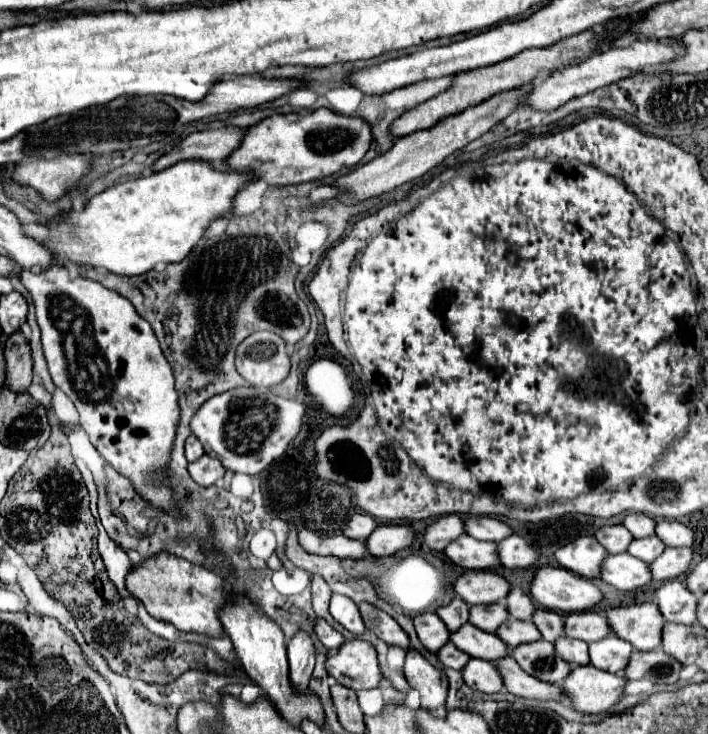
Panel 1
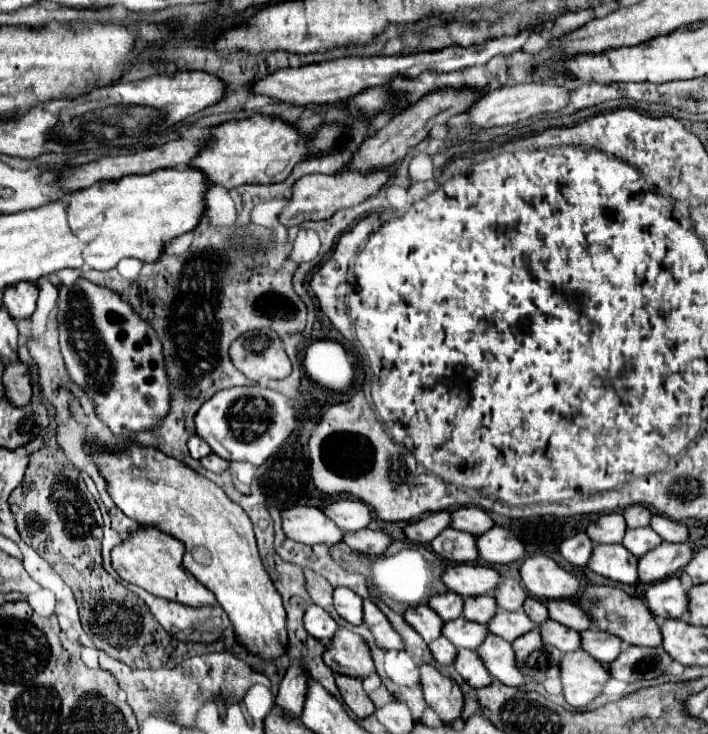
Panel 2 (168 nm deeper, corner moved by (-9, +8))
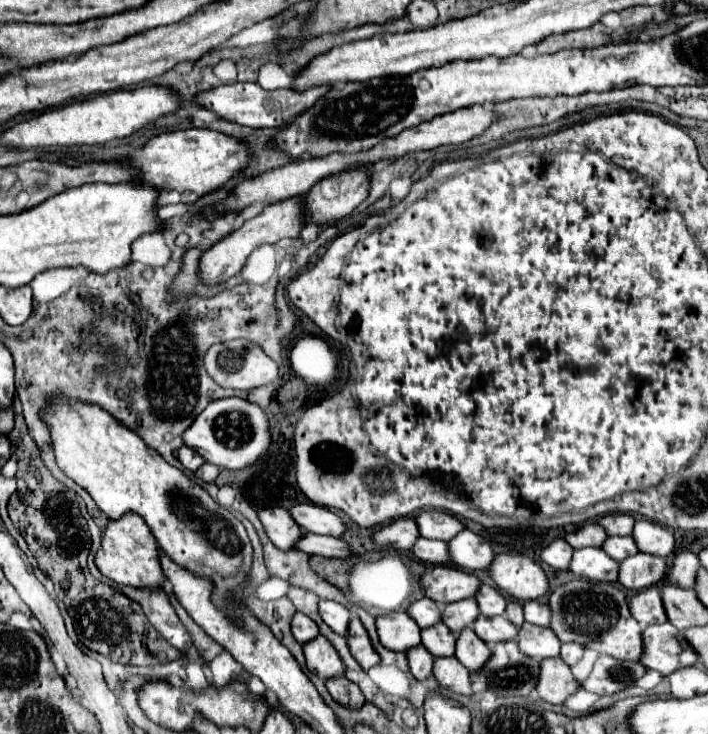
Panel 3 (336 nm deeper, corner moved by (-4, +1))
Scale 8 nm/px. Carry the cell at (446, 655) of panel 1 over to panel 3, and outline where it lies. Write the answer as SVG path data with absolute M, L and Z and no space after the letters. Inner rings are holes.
M410 647L406 651L406 659L408 659L408 667L410 667L410 673L414 675L416 681L422 681L426 677L432 675L432 663L434 663L434 657L422 647Z

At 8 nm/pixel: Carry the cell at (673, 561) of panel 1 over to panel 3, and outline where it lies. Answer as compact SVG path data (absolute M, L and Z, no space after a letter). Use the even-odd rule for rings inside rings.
M636 553L620 563L618 583L632 591L642 591L646 587L658 585L666 575L666 559L654 555Z

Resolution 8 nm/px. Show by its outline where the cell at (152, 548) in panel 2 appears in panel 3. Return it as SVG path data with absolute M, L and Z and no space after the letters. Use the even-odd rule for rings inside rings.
M132 511L124 513L116 521L108 521L106 529L102 531L102 545L94 557L94 563L104 577L120 585L162 587L166 581L158 559L158 543L150 533L150 529L146 527L144 519L140 515L134 515Z

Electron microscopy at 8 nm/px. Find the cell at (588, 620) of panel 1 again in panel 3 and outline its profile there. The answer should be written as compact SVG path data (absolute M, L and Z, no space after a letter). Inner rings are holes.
M526 601L522 607L524 607L524 619L528 623L548 627L548 623L550 623L550 607L544 601Z

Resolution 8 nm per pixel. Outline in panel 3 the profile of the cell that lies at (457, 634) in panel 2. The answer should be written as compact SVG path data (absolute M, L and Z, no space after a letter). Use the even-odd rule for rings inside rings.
M436 623L432 627L422 629L422 647L426 647L428 653L434 657L450 657L454 655L454 633L448 631L444 623Z

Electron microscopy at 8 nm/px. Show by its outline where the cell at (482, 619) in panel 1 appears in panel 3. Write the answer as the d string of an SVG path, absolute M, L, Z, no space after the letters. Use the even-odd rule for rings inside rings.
M462 599L456 603L448 603L442 609L442 623L454 635L458 635L458 631L462 631L462 627L470 627L474 623L478 613L480 611L478 611L478 605L474 603L474 599Z

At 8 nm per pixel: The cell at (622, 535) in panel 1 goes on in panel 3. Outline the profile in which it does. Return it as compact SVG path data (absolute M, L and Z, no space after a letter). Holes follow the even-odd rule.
M584 523L576 531L566 533L564 539L570 543L574 551L586 549L586 547L602 549L602 541L606 539L606 533L602 531L602 527L596 527L596 523Z

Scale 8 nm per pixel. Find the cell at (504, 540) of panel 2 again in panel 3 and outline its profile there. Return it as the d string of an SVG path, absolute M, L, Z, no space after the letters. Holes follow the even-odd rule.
M464 529L448 541L448 557L456 567L476 571L486 569L486 563L490 563L490 559L494 557L494 551L482 537Z

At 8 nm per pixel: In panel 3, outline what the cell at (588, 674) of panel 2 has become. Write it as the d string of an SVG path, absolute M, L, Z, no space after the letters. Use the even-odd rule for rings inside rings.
M550 657L540 661L540 677L536 683L536 691L546 703L564 703L564 699L570 697L576 689L578 681L574 679L570 667L562 663L562 659Z

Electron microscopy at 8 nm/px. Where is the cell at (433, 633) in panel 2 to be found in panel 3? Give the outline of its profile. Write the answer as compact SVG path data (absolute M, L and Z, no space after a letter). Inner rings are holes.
M388 613L382 617L376 617L376 631L378 631L380 643L390 651L406 651L406 647L420 645L420 629L406 613Z

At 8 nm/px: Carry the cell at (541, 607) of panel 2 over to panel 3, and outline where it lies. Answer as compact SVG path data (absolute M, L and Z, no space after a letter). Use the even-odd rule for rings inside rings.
M510 601L510 603L506 605L506 617L510 619L510 623L512 623L512 625L520 627L520 623L524 621L524 615L522 615L522 605L520 605L518 601Z

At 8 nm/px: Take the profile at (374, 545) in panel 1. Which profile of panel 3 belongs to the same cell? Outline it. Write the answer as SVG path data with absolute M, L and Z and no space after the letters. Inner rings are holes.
M306 533L302 535L296 543L294 549L300 549L308 555L322 555L322 557L338 557L338 559L346 559L350 557L350 547L336 539L336 537L326 537L326 535L314 535L314 533Z

